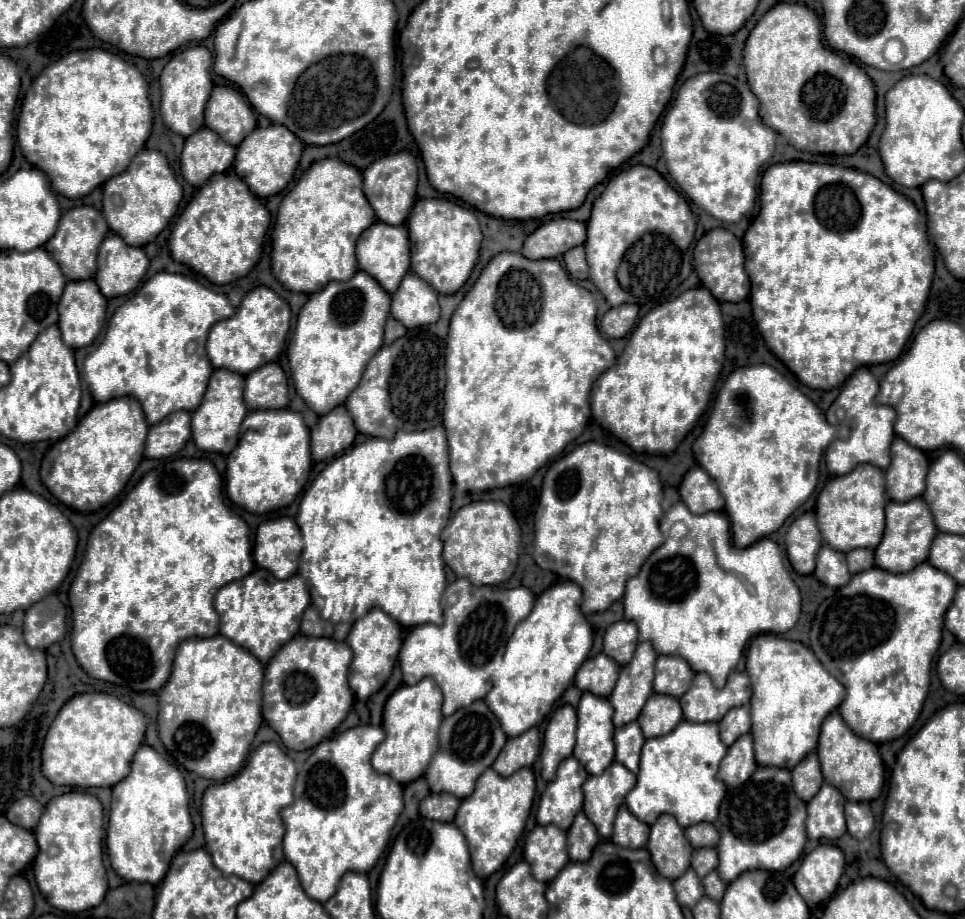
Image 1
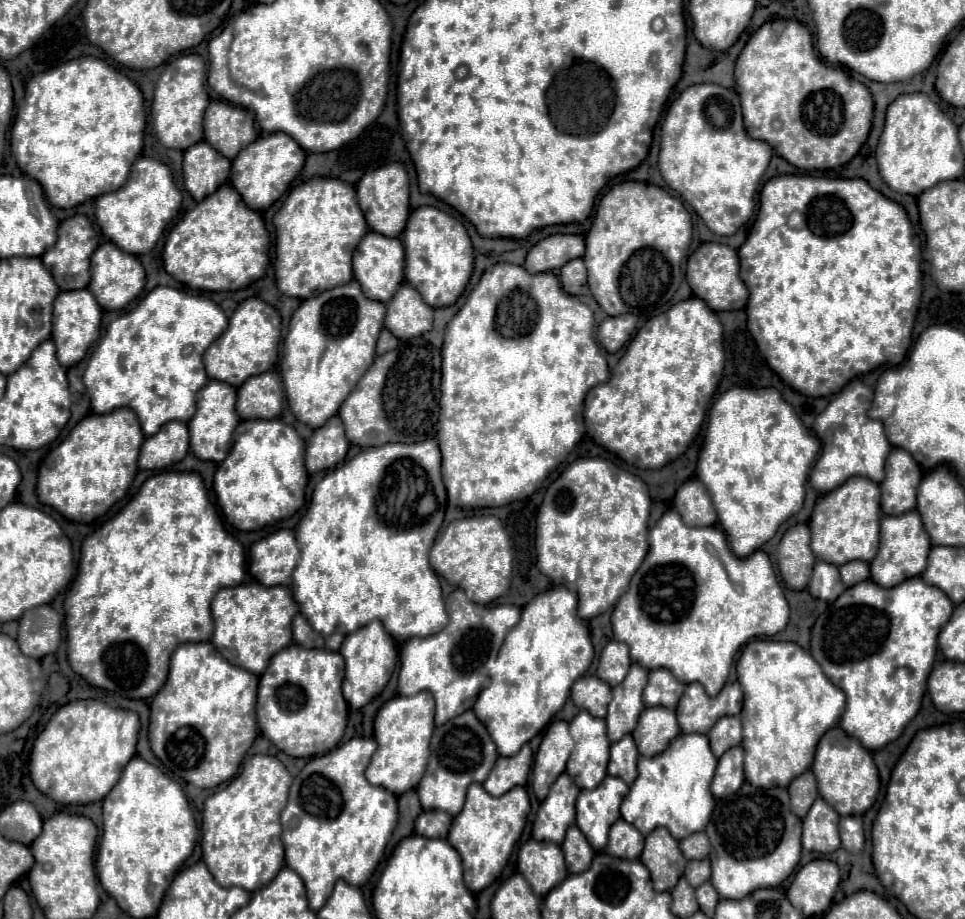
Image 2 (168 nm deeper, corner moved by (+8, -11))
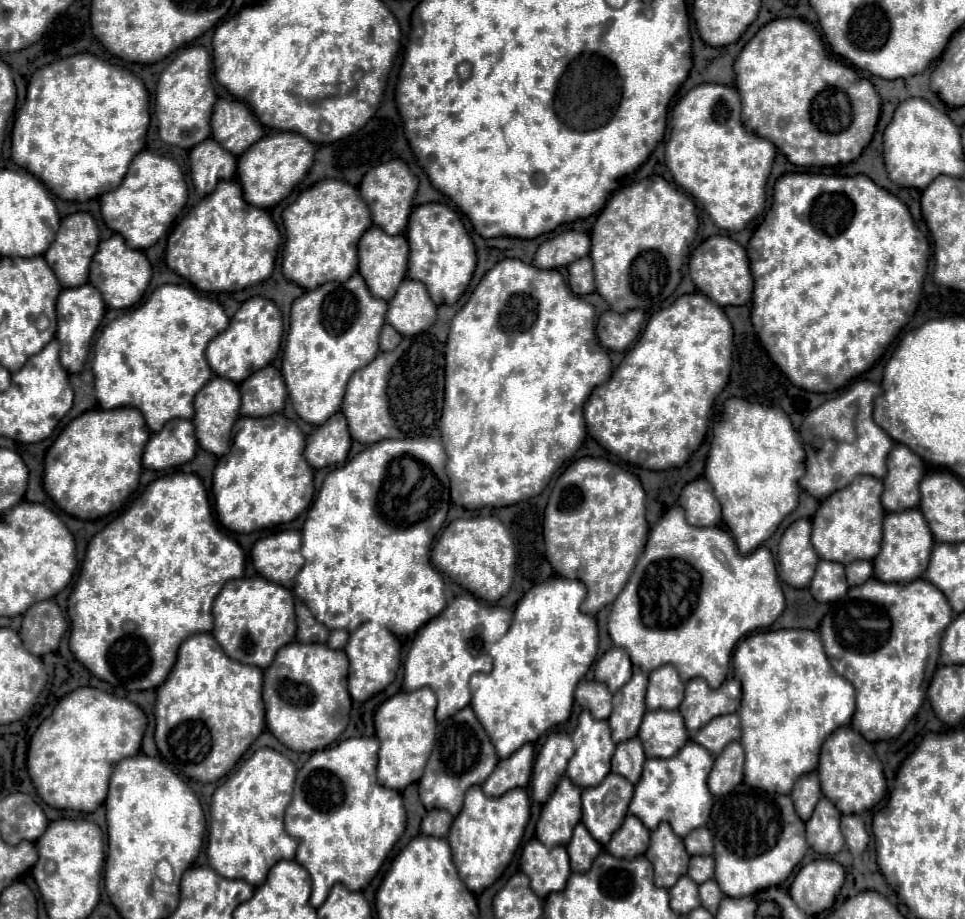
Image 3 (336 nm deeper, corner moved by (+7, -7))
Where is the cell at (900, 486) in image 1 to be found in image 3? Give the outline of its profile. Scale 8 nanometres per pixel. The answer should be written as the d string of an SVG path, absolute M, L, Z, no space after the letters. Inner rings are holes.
M895 445L887 457L887 467L889 467L889 473L883 479L885 491L881 495L885 511L905 511L905 509L917 507L919 505L919 481L923 479L925 469L927 469L925 461L919 459L919 455L915 455L907 445Z

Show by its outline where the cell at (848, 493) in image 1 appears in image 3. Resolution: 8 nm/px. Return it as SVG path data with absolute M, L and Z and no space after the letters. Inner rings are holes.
M861 475L855 477L853 483L835 491L827 499L821 501L815 517L813 517L813 547L821 559L837 561L837 563L853 563L857 559L875 559L881 545L881 523L885 517L885 509L881 505L881 479Z

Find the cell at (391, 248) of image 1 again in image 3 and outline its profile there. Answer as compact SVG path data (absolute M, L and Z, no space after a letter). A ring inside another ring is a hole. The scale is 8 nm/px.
M371 227L359 241L359 273L363 275L365 283L369 283L371 295L389 301L399 283L405 279L407 273L407 257L409 257L409 247L407 239L403 235L387 235L379 227Z

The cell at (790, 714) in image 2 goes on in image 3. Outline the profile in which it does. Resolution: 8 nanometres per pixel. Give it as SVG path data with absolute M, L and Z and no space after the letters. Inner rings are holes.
M811 629L751 633L735 649L733 669L743 689L739 717L745 749L745 783L789 795L801 775L817 769L819 751L827 735L851 723L855 689L833 671L819 633Z

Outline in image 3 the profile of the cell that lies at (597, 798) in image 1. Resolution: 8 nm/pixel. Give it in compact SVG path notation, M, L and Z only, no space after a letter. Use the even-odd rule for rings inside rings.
M609 773L597 787L583 789L583 819L593 839L607 845L611 835L621 827L634 792L633 783L623 775Z

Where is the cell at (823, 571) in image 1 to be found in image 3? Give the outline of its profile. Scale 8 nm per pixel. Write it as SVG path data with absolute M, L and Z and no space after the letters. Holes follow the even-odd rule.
M821 559L811 581L811 595L815 597L815 601L835 603L835 599L841 599L847 589L849 585L845 581L843 565Z

